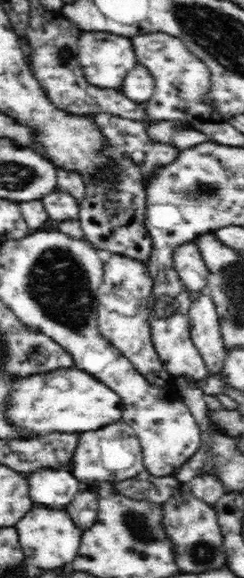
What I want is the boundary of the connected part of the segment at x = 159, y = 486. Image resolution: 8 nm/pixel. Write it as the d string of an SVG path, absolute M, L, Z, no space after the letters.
M146 468L134 477L117 483L122 488L122 492L129 494L130 497L150 498L150 500L162 503L174 495L175 489L180 484L181 481L176 473L158 476Z

